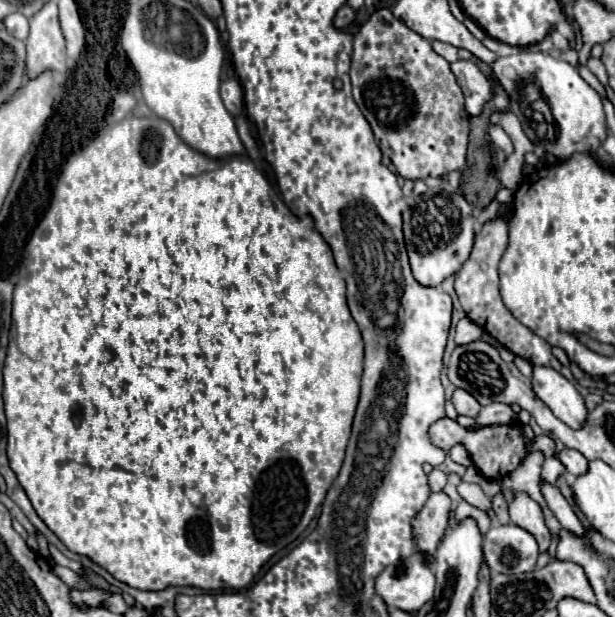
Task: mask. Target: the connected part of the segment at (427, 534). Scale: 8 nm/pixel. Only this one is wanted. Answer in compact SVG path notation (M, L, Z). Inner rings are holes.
M431 493L423 509L413 519L413 537L423 553L435 553L437 541L443 535L449 519L451 499L447 493Z

